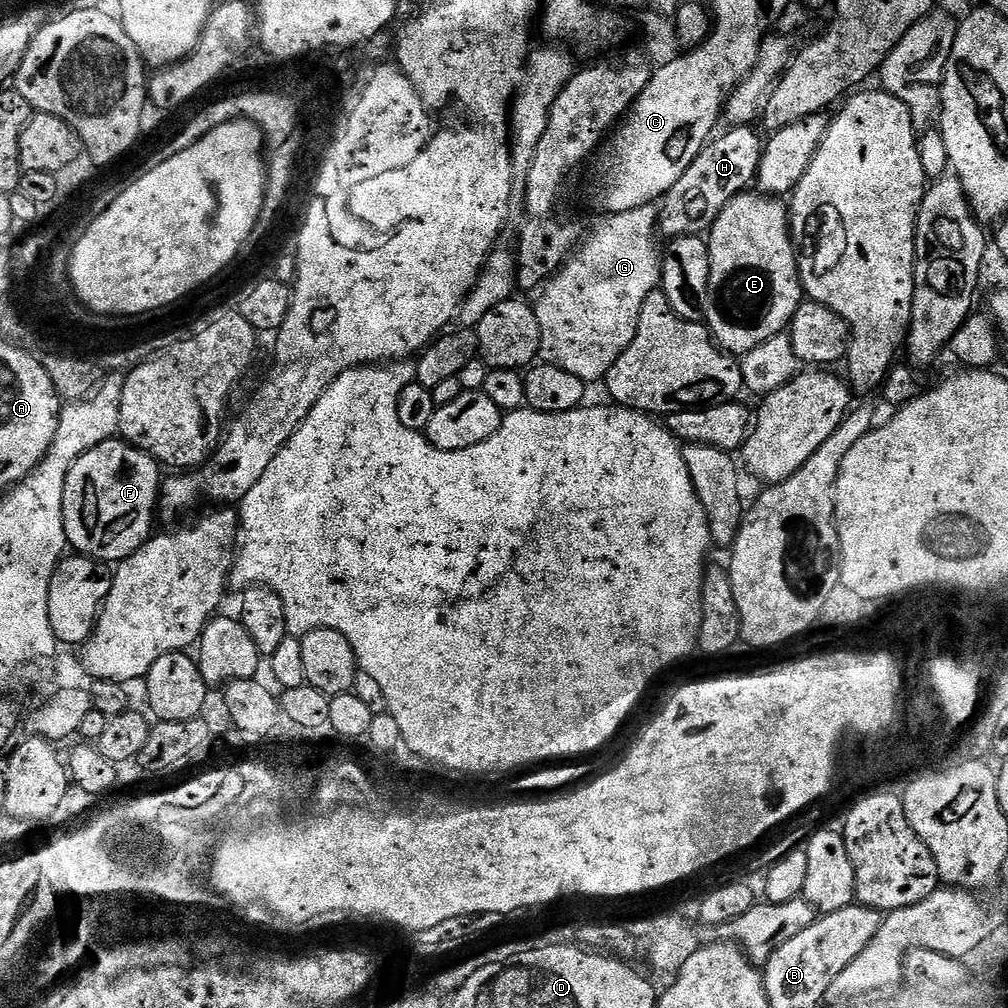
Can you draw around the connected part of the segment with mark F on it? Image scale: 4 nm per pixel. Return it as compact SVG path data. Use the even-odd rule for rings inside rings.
M113 438L94 446L70 470L62 498L64 529L69 545L89 560L119 562L153 535L152 514L158 510L161 465L151 456Z

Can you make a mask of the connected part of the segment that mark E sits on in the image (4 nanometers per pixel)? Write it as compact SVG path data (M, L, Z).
M745 190L725 206L707 233L710 250L710 282L704 303L704 319L712 339L723 351L740 358L783 333L791 325L806 293L796 268L796 248L792 245L790 212L779 199Z

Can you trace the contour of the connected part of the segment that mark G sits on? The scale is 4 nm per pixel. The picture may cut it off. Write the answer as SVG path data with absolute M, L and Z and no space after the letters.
M657 205L609 215L587 240L539 289L534 307L540 331L539 359L592 382L603 381L626 346L634 342L642 302L660 288Z

